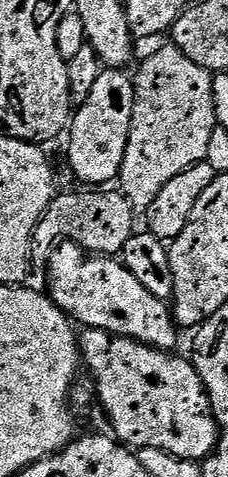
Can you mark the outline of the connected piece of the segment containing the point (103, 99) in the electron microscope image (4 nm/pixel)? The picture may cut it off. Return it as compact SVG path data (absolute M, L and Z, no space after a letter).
M105 67L100 71L85 102L76 106L67 126L69 165L85 187L105 187L108 181L118 180L131 134L132 108L135 107L134 78L125 69Z

